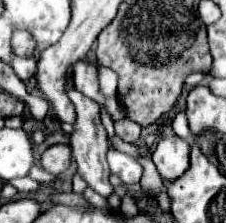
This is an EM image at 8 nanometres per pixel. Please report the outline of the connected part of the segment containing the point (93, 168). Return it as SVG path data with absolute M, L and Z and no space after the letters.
M70 88L68 92L68 98L70 102L76 106L76 124L74 124L74 134L70 136L70 144L72 144L72 154L74 154L74 160L78 164L78 174L86 180L86 184L98 192L100 196L108 198L114 188L110 186L108 182L108 174L110 174L110 168L108 168L108 160L106 160L106 152L108 152L108 140L106 140L106 130L104 126L100 124L100 108L94 100L86 98L82 92Z

